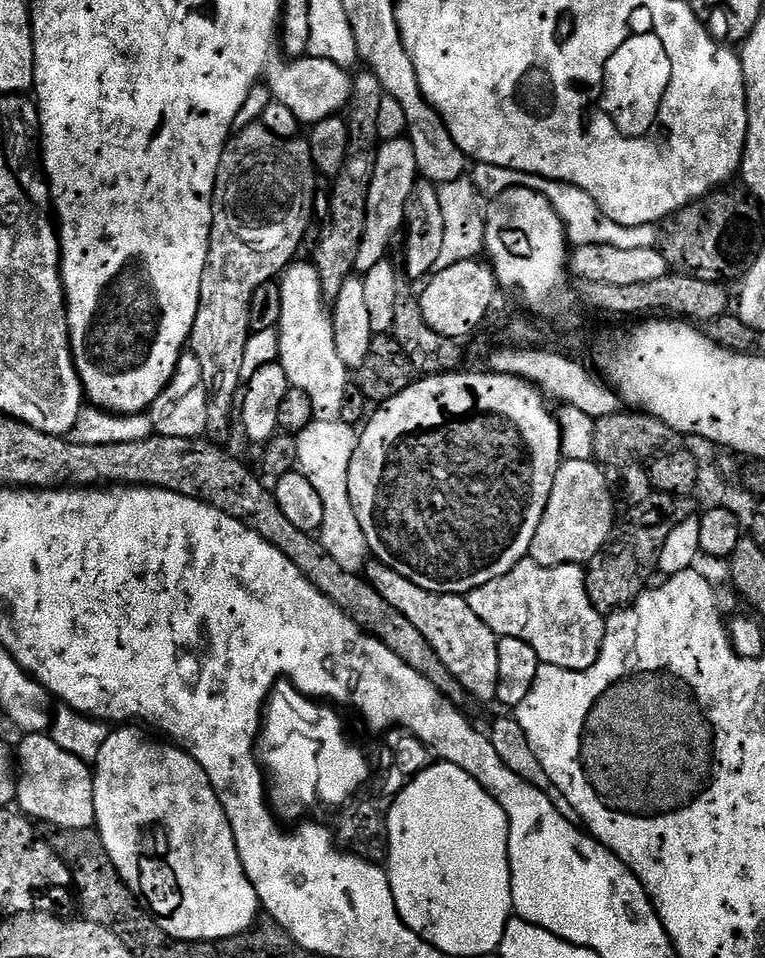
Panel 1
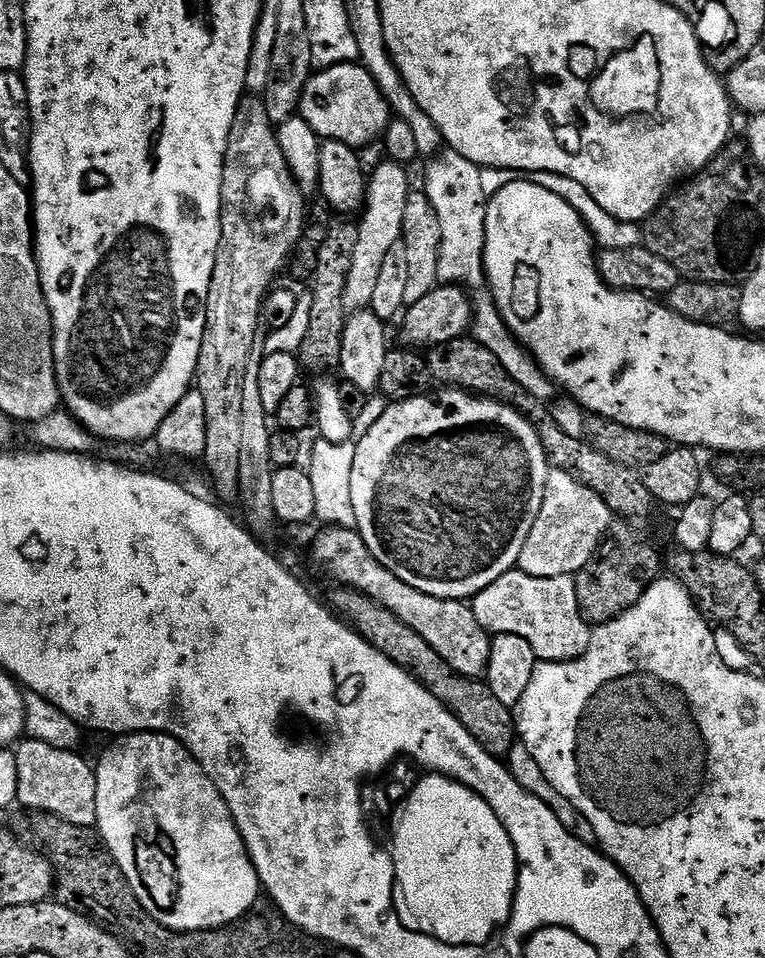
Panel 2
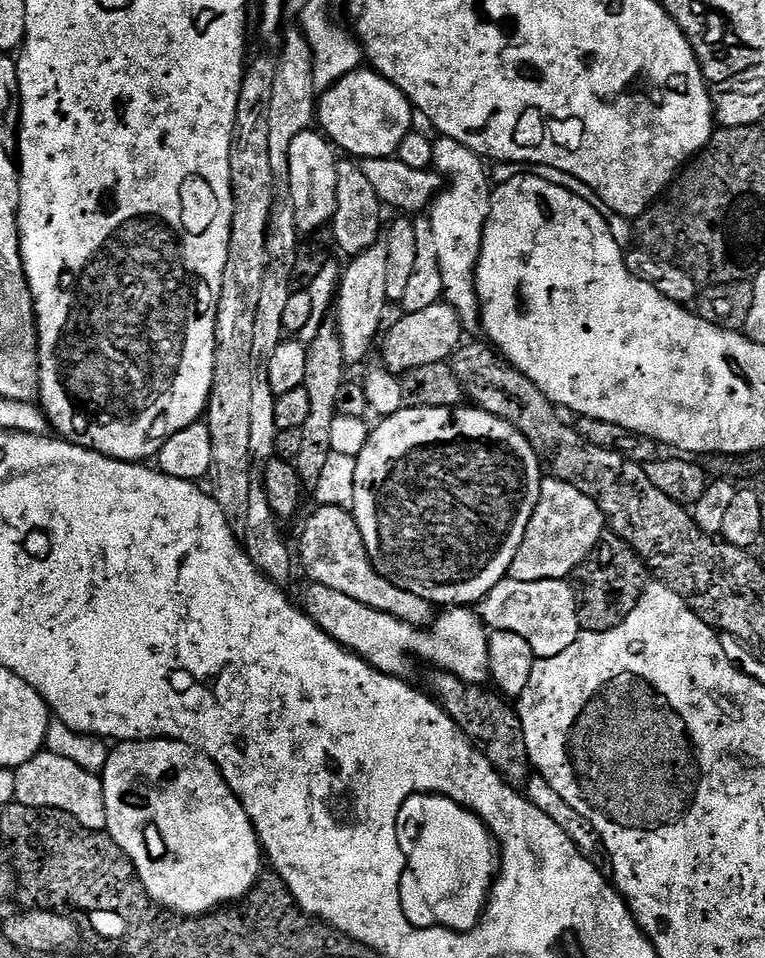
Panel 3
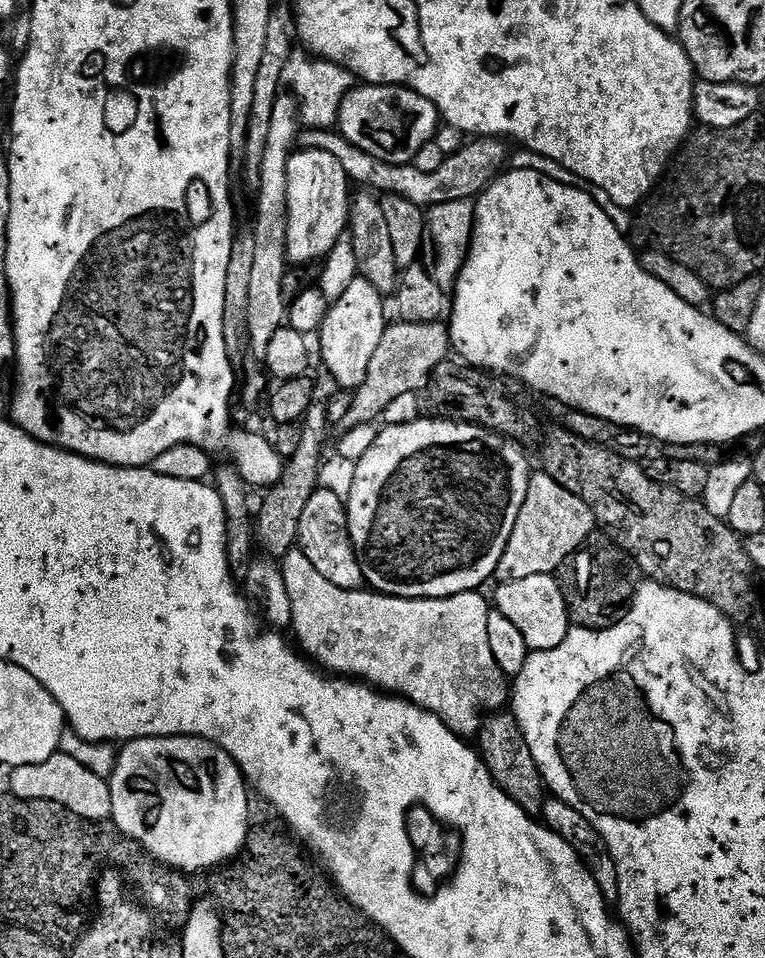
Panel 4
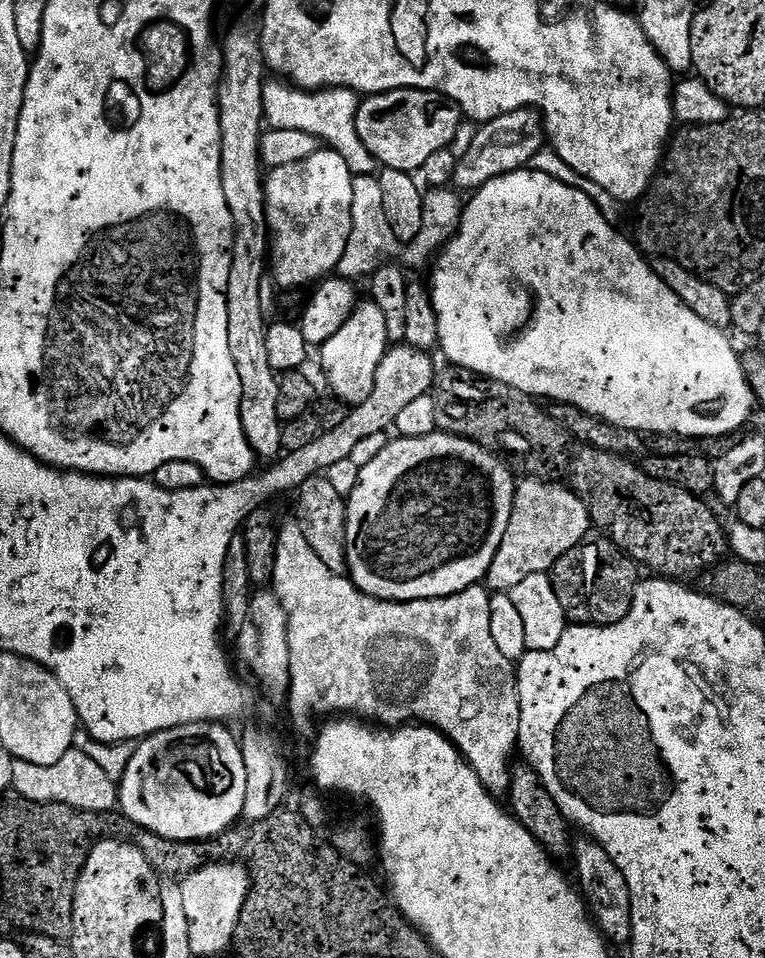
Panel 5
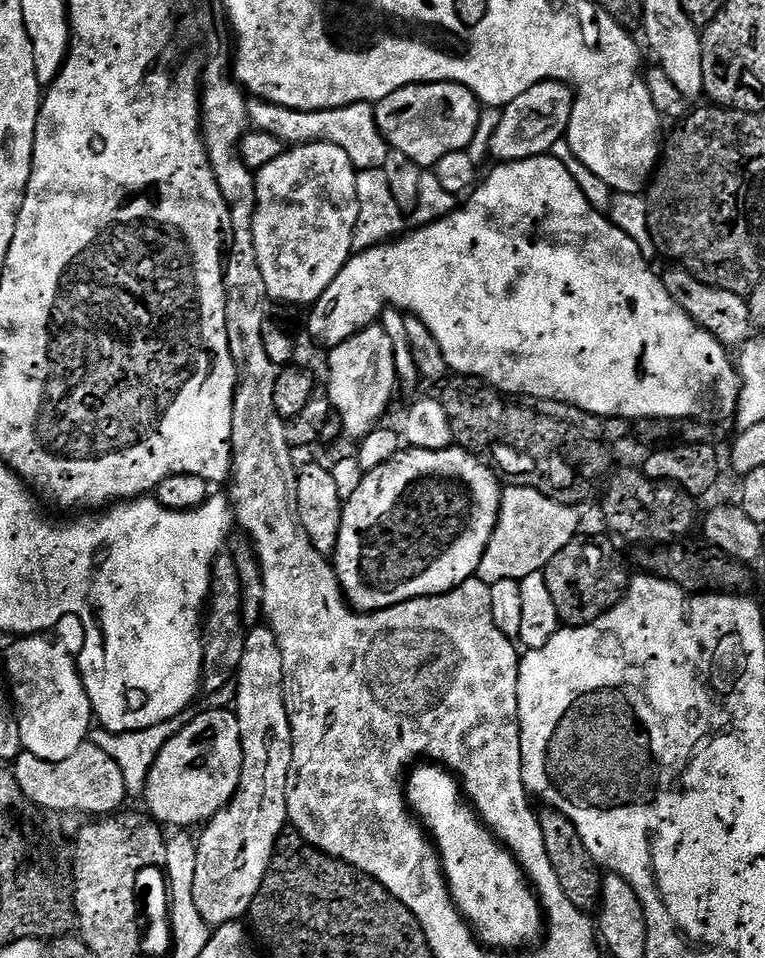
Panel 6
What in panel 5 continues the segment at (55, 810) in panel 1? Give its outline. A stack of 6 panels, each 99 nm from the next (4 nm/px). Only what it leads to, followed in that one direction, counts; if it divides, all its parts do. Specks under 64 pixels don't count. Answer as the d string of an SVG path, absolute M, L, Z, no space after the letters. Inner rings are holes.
M73 750L58 758L54 766L34 766L34 762L17 759L11 763L15 795L43 804L65 804L80 812L108 814L117 807L117 781L112 780L110 774L106 774L106 770L94 762L94 758L86 758L86 754Z

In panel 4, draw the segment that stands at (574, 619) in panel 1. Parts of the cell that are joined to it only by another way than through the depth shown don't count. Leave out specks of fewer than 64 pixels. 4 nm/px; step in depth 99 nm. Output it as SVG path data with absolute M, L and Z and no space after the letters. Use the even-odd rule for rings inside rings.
M555 575L510 580L501 583L499 587L496 600L494 596L495 611L501 612L503 616L510 618L510 622L514 622L514 626L518 626L522 638L526 638L528 649L534 652L554 650L554 646L558 646L562 638L566 638L570 621L560 582Z

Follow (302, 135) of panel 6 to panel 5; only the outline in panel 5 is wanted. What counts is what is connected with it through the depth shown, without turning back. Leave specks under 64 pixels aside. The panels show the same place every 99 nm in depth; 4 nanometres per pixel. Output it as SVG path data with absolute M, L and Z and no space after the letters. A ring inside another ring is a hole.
M284 78L269 79L262 90L264 119L268 128L303 130L306 134L314 134L345 160L353 176L370 176L377 171L378 165L370 150L366 150L362 138L358 138L356 115L360 101L361 97L349 88L305 90Z

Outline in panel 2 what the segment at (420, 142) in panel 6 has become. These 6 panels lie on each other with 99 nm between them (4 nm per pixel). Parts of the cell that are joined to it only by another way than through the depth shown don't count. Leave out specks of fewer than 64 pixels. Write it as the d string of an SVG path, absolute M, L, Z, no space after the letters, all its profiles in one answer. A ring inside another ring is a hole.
M359 62L319 69L304 87L304 98L300 101L298 114L321 141L346 142L346 146L357 150L364 150L367 144L375 140L377 143L394 119L388 97Z

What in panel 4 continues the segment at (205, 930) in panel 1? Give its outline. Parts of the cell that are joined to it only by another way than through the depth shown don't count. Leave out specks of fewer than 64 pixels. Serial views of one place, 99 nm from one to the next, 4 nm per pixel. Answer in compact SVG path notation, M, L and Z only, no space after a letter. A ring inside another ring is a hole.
M147 736L141 740L127 741L119 749L116 757L116 769L108 780L110 786L110 798L112 799L112 819L117 832L121 836L128 836L132 840L137 840L154 861L163 864L170 869L176 869L185 874L204 874L209 870L219 869L229 862L235 861L244 851L244 844L248 841L250 825L248 825L248 796L250 789L240 772L239 766L214 742L203 740L197 736Z

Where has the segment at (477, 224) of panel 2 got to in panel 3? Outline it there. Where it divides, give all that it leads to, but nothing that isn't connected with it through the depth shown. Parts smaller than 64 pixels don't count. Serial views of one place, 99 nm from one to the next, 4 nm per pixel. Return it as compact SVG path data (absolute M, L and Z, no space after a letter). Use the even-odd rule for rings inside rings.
M447 146L439 149L434 164L441 173L452 175L452 181L447 181L446 187L430 205L430 219L434 230L434 243L438 249L438 270L442 270L442 297L443 303L450 305L460 319L460 327L465 333L481 331L480 326L480 299L476 294L476 267L482 250L482 238L484 227L488 221L488 215L492 209L493 181L484 173L485 161L468 148L459 146Z

